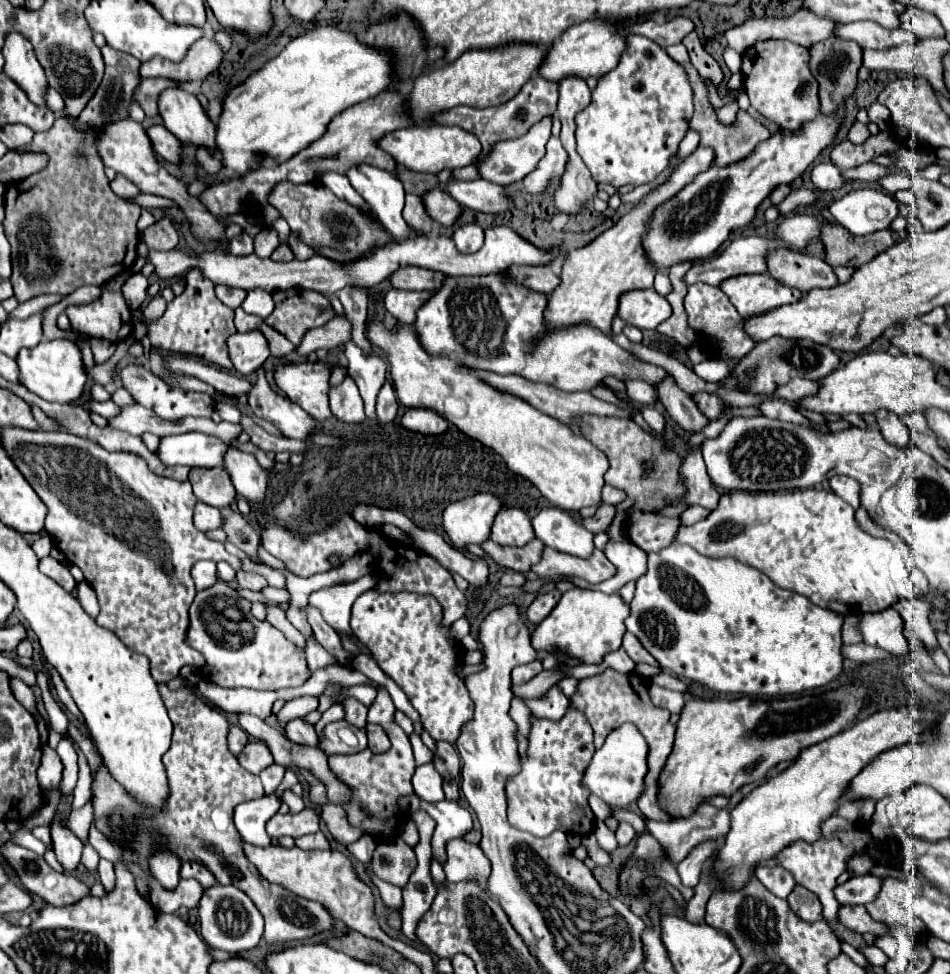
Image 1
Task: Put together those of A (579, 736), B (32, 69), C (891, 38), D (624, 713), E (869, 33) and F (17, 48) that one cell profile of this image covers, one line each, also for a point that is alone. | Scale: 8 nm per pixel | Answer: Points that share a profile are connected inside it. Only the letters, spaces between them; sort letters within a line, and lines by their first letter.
A
B F
C E
D

